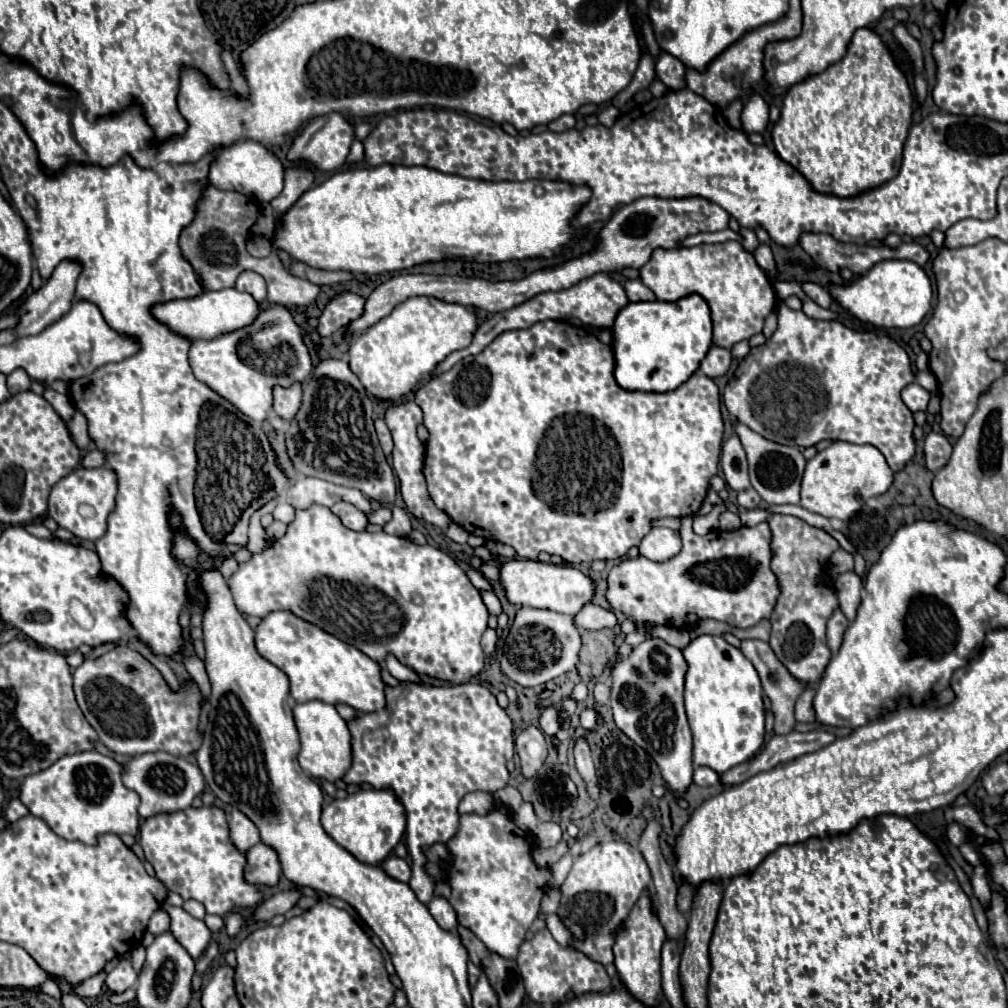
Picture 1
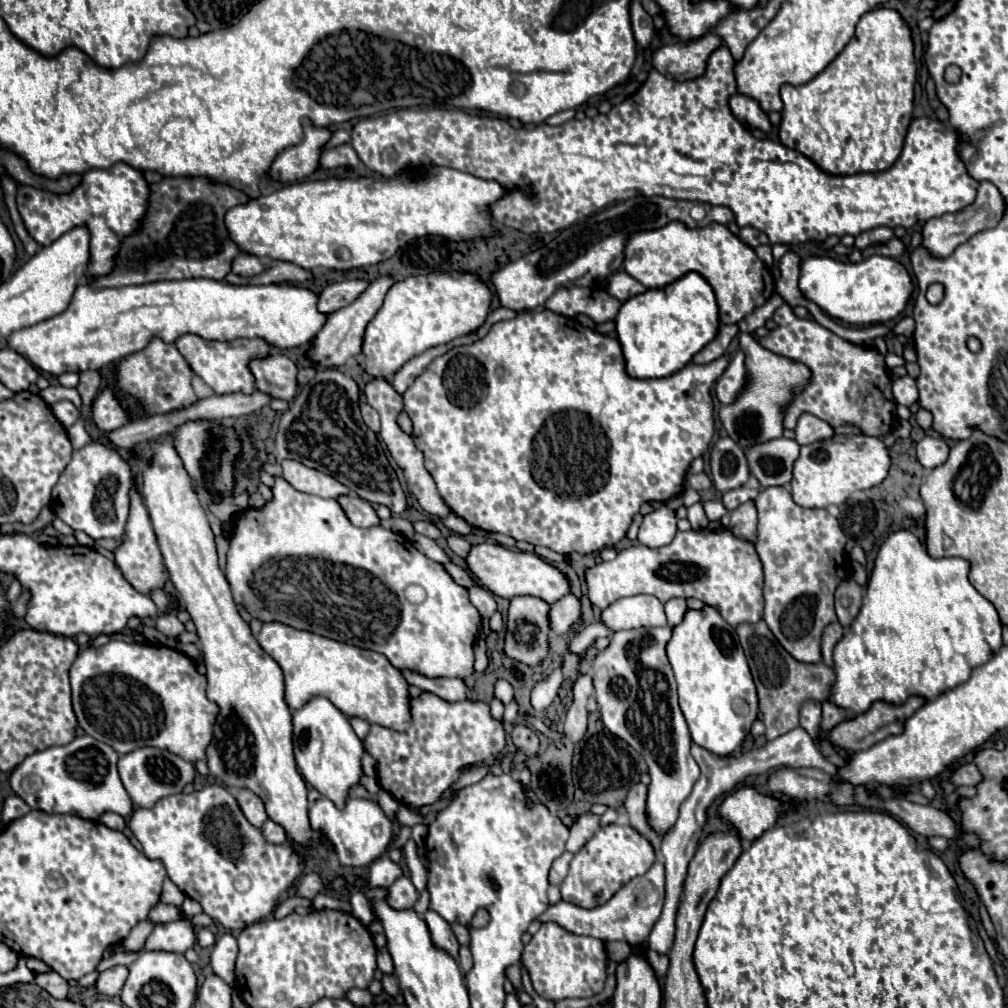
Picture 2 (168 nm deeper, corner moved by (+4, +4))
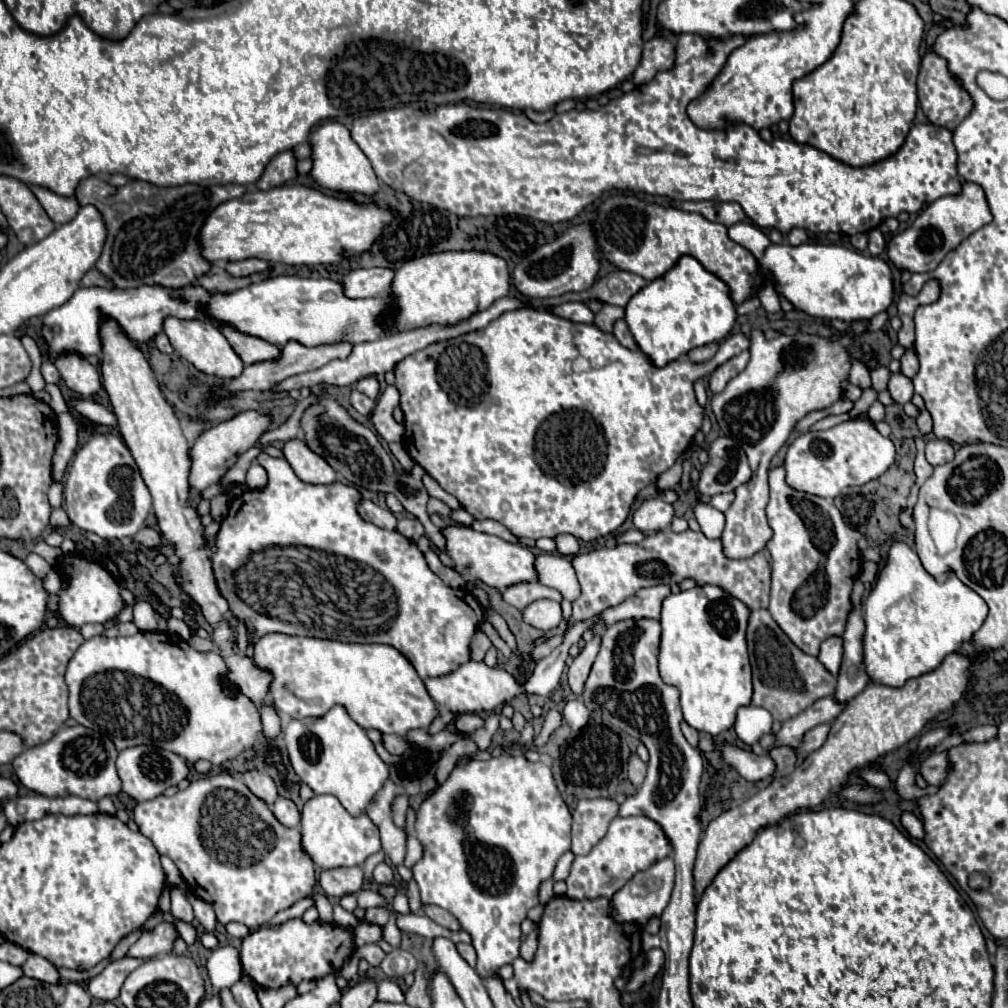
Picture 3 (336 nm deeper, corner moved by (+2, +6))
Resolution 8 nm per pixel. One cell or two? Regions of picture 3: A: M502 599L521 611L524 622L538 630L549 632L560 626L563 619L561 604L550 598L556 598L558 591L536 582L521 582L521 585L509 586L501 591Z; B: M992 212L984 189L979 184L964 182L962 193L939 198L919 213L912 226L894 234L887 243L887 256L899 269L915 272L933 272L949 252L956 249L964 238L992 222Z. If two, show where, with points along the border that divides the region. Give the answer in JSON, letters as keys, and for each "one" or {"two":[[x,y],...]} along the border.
{"A":{"two":[[549,599],[541,598],[532,601],[521,611]]},"B":"one"}

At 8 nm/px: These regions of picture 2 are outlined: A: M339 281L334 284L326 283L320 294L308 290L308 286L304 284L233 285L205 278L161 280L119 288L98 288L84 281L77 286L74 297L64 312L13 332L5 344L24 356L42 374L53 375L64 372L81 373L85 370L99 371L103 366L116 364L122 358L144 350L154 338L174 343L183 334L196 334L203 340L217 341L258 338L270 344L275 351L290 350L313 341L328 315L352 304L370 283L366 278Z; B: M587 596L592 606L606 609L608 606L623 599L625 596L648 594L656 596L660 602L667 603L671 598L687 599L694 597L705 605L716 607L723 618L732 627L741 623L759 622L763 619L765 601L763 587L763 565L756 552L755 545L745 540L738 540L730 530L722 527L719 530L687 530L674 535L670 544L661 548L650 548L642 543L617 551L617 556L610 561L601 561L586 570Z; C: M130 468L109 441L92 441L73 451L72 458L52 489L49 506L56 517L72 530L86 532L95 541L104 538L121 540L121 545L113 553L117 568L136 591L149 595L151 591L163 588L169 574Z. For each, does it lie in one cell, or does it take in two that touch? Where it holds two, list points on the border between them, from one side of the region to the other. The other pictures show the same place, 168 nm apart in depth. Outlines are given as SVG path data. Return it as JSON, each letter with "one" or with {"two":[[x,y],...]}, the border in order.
{"A":{"two":[[319,294],[316,307],[327,315]]},"B":"one","C":{"two":[[134,487],[129,493],[129,511],[121,539]]}}

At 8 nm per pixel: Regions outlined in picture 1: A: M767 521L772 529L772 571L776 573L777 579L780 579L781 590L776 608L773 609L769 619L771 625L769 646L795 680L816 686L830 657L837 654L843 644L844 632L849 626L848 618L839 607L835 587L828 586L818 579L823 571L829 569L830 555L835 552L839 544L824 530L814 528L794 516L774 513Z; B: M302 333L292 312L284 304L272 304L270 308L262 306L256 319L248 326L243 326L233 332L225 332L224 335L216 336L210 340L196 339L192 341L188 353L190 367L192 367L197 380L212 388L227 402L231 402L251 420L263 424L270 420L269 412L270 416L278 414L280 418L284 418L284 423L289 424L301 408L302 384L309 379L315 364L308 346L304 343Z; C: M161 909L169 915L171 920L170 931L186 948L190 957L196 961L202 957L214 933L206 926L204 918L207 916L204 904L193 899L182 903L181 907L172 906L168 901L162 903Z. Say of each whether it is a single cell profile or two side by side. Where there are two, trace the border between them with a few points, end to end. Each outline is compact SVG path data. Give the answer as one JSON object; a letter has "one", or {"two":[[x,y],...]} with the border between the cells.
{"A":{"two":[[839,607],[829,615],[826,623],[826,642],[833,654]]},"B":{"two":[[301,384],[293,383],[289,387],[276,385],[272,392],[272,413]]},"C":{"two":[[180,907],[193,917],[203,919]]}}

